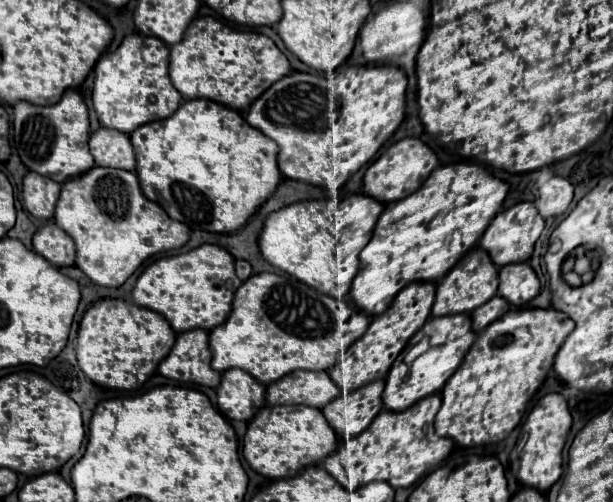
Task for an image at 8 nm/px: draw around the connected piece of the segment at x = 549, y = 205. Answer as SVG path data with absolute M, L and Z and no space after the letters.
M552 176L546 184L540 186L540 196L536 200L536 208L542 218L564 214L572 202L574 188L566 178Z

